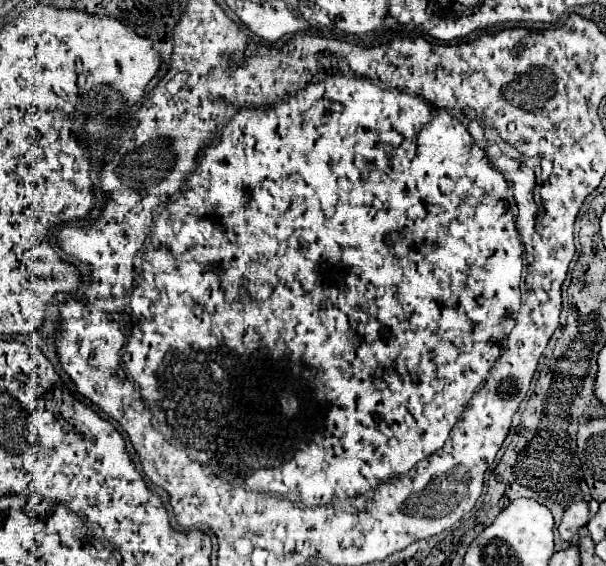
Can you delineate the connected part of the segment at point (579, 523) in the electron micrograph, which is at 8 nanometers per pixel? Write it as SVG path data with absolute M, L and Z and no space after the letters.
M585 501L579 503L571 503L565 513L563 513L563 521L559 525L559 535L563 541L575 541L579 537L579 531L585 527L585 523L589 521L589 505Z

